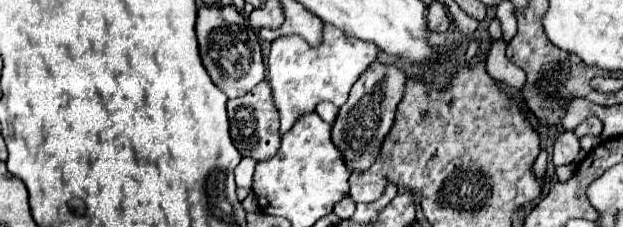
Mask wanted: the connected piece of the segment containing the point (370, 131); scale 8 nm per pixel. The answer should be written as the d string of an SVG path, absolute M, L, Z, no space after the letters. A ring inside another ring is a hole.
M374 63L362 77L354 83L348 101L340 107L336 121L332 125L332 143L342 153L344 163L350 171L364 173L380 157L382 143L394 125L394 113L404 95L406 77L394 65Z

